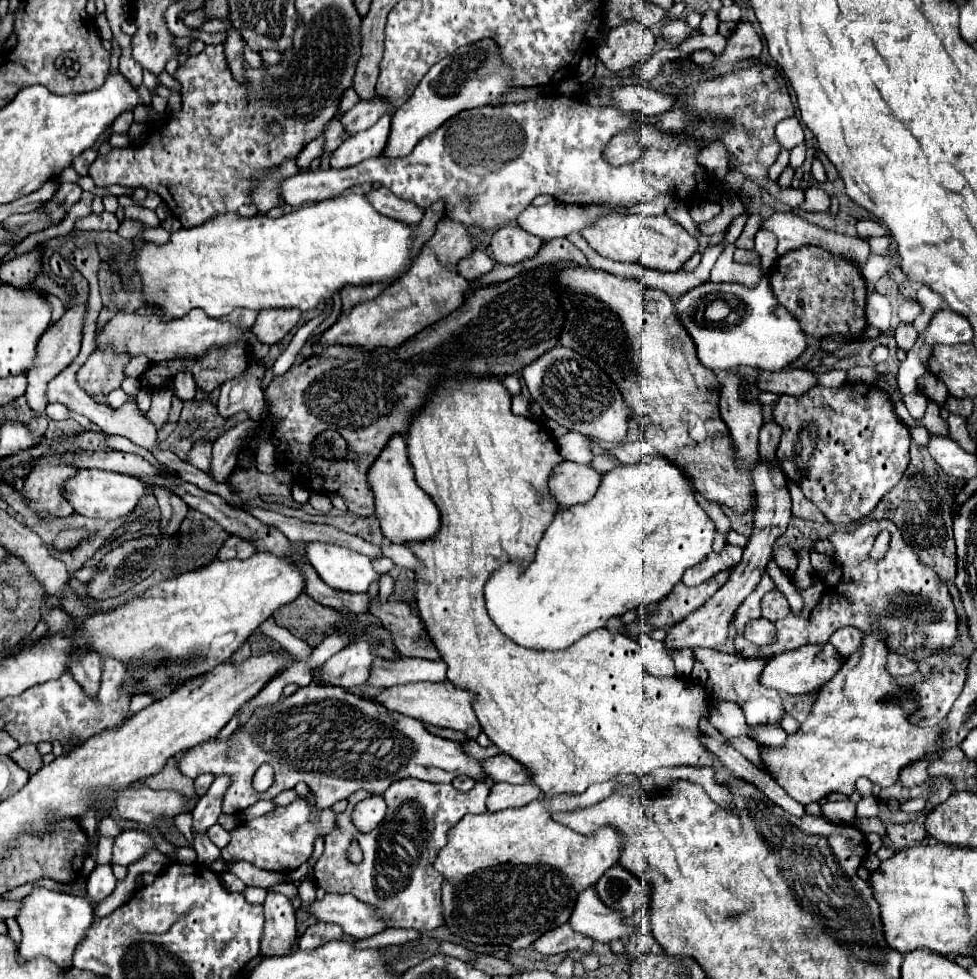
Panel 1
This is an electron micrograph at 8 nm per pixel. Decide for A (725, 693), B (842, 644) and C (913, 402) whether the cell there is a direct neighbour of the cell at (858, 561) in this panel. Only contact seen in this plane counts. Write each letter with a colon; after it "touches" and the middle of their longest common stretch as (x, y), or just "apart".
A: touches (751, 656)
B: touches (844, 627)
C: apart

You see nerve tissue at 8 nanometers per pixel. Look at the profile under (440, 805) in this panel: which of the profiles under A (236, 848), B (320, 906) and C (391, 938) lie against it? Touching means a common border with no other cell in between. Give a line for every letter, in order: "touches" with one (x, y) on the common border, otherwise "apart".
A: touches (332, 827)
B: touches (363, 903)
C: touches (405, 928)

